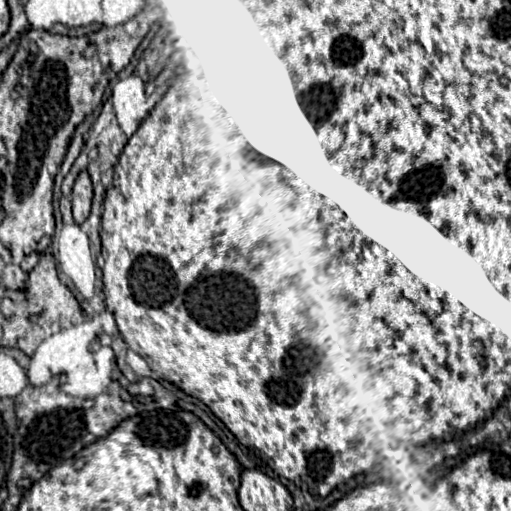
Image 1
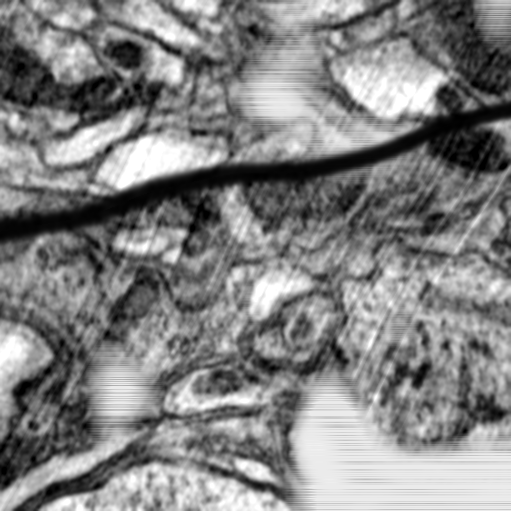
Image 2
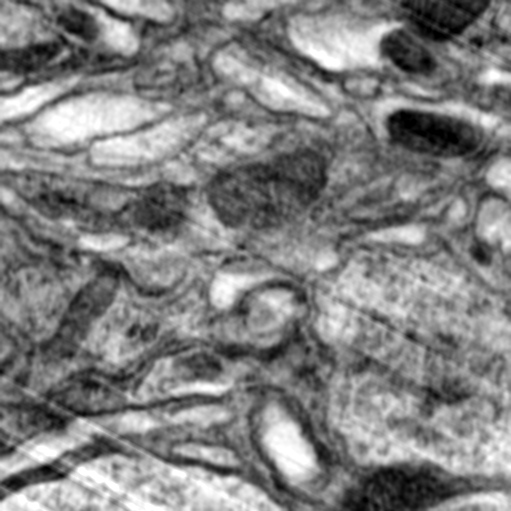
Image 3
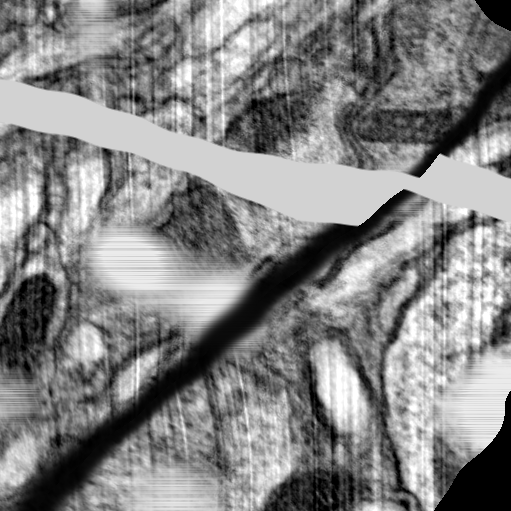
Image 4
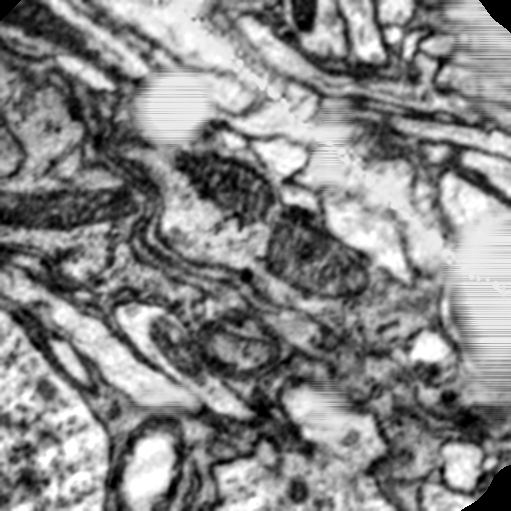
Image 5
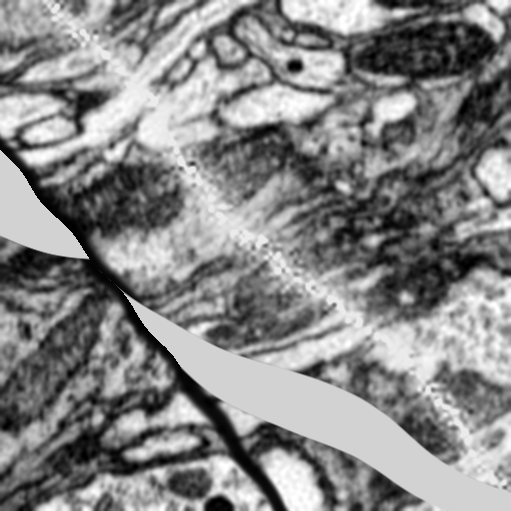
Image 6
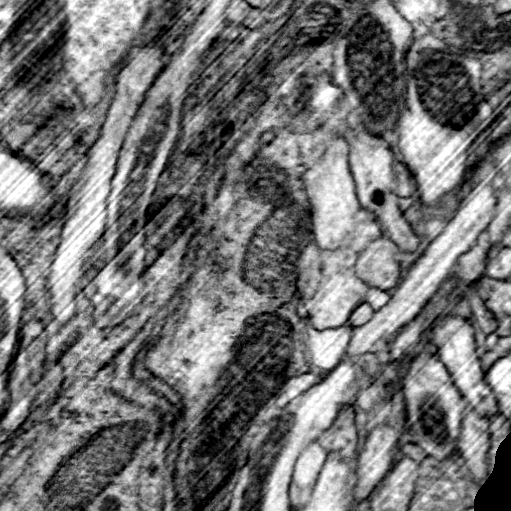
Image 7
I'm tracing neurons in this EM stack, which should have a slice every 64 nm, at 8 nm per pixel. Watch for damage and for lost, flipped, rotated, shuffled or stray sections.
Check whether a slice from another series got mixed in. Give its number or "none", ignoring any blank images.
1

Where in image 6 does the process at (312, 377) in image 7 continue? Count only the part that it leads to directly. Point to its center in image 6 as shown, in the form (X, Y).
(115, 155)

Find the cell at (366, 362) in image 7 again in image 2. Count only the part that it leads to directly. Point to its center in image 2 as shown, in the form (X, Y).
(210, 99)

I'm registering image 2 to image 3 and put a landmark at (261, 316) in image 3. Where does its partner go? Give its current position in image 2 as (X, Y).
(299, 327)

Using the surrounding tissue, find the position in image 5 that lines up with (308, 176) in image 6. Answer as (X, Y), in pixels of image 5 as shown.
(336, 330)

